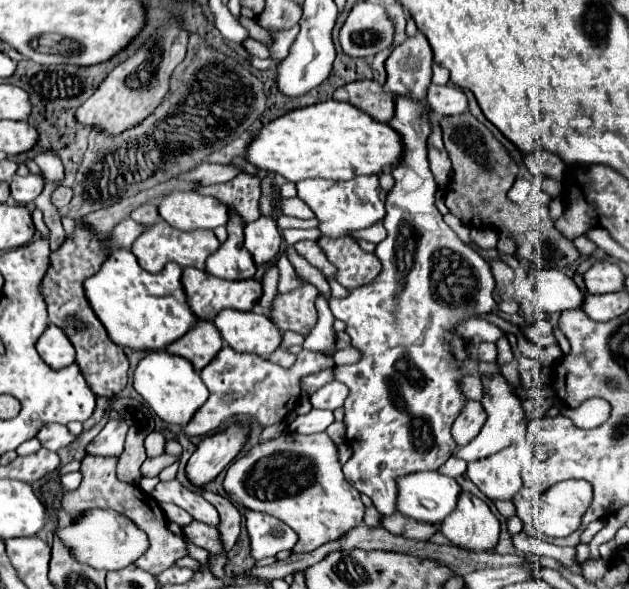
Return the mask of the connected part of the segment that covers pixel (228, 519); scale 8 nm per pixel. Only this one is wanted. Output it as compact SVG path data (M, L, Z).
M203 490L203 498L209 500L219 516L221 516L221 524L219 524L219 532L221 532L221 538L223 538L223 544L225 544L225 550L231 550L233 544L237 542L239 538L239 524L241 524L241 514L239 510L235 508L235 504L231 500L227 500L225 496L221 494L215 494L211 490Z

